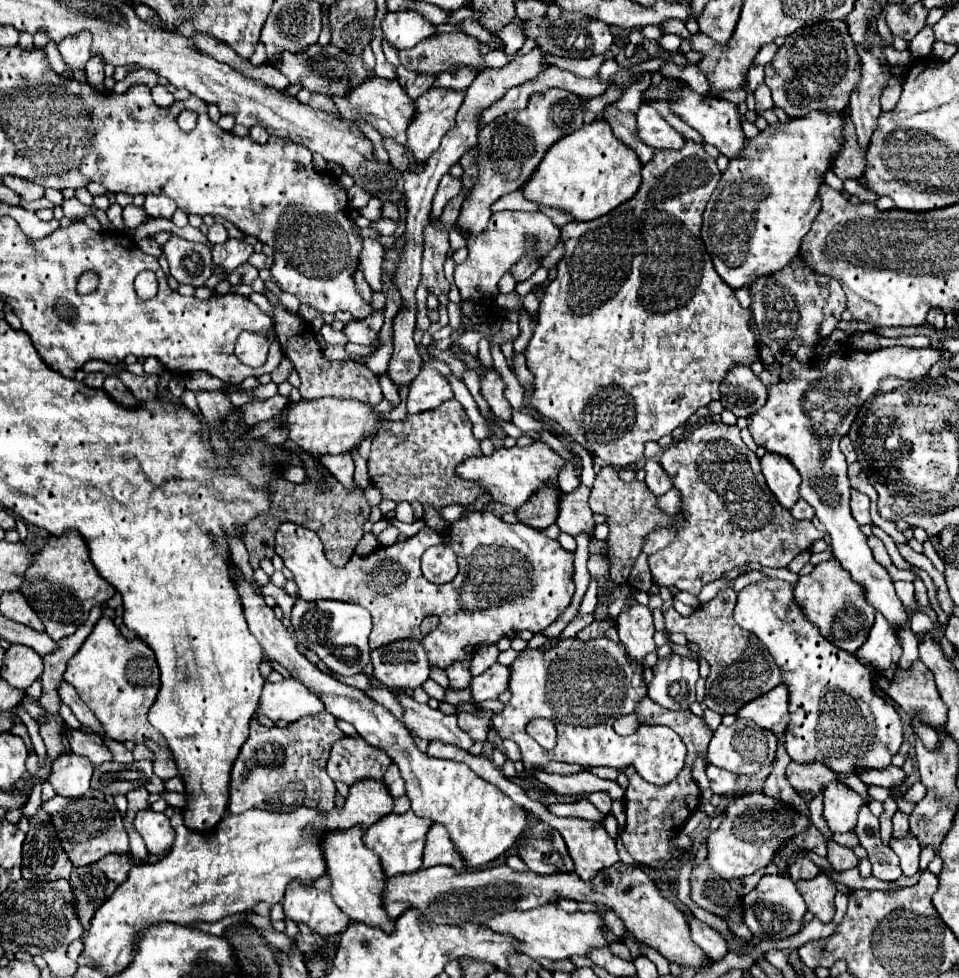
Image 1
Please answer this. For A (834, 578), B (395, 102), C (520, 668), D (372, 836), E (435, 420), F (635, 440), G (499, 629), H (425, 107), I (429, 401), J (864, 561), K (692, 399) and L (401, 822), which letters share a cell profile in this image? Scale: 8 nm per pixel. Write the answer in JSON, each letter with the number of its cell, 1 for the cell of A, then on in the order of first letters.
{"A":1,"B":2,"C":3,"D":4,"E":5,"F":6,"G":7,"H":8,"I":9,"J":10,"K":6,"L":4}

